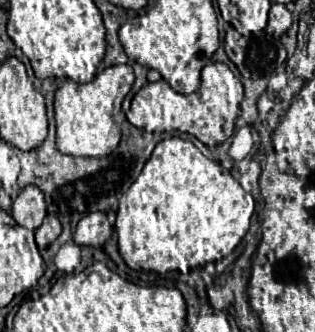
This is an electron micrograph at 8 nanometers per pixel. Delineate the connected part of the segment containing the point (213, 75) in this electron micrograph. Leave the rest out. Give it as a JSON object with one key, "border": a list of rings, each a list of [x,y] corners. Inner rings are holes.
{"border":[[[221,62],[207,64],[201,72],[201,88],[193,94],[177,94],[165,80],[145,84],[133,98],[126,118],[133,126],[147,132],[187,132],[205,146],[217,146],[235,132],[239,104],[243,100],[243,84]]]}

